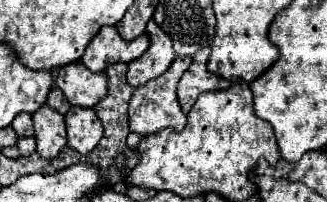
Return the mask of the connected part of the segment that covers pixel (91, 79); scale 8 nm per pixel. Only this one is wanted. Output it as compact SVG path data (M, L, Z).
M82 61L60 69L56 85L62 89L70 105L94 107L106 95L106 73L92 73Z

